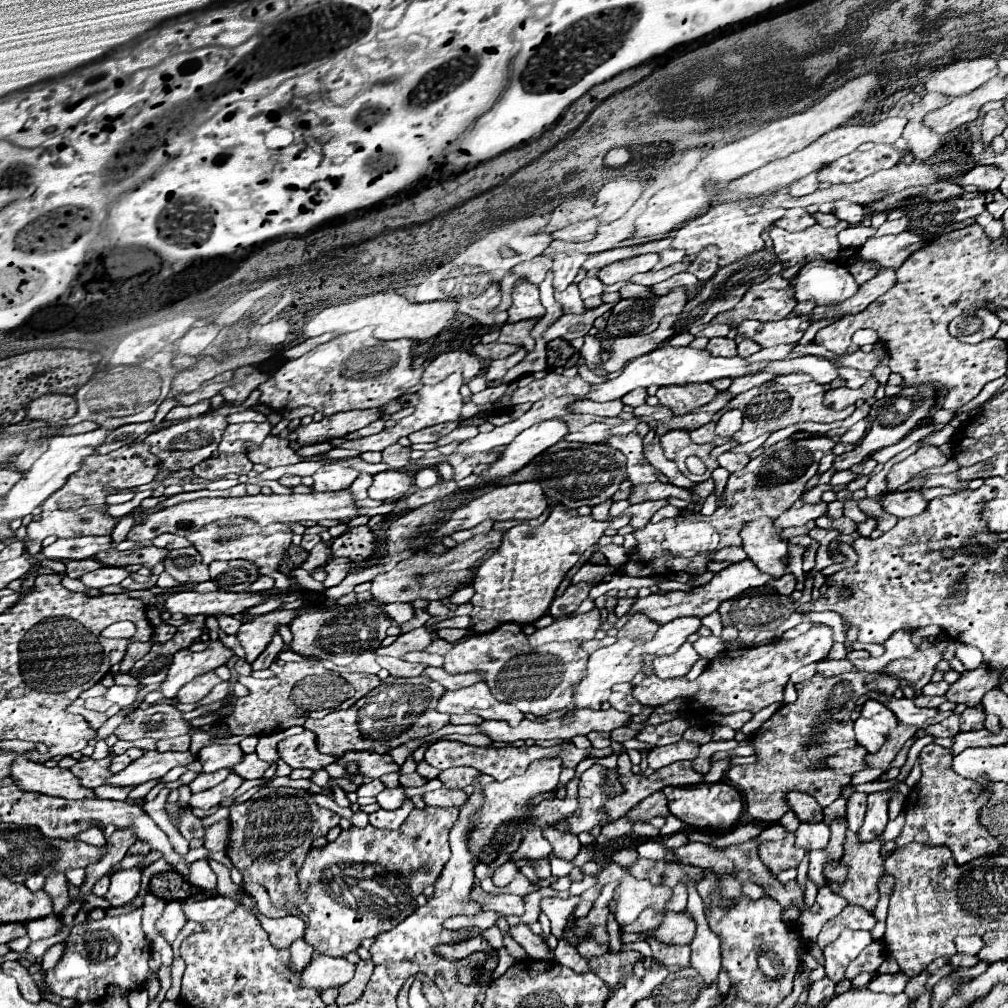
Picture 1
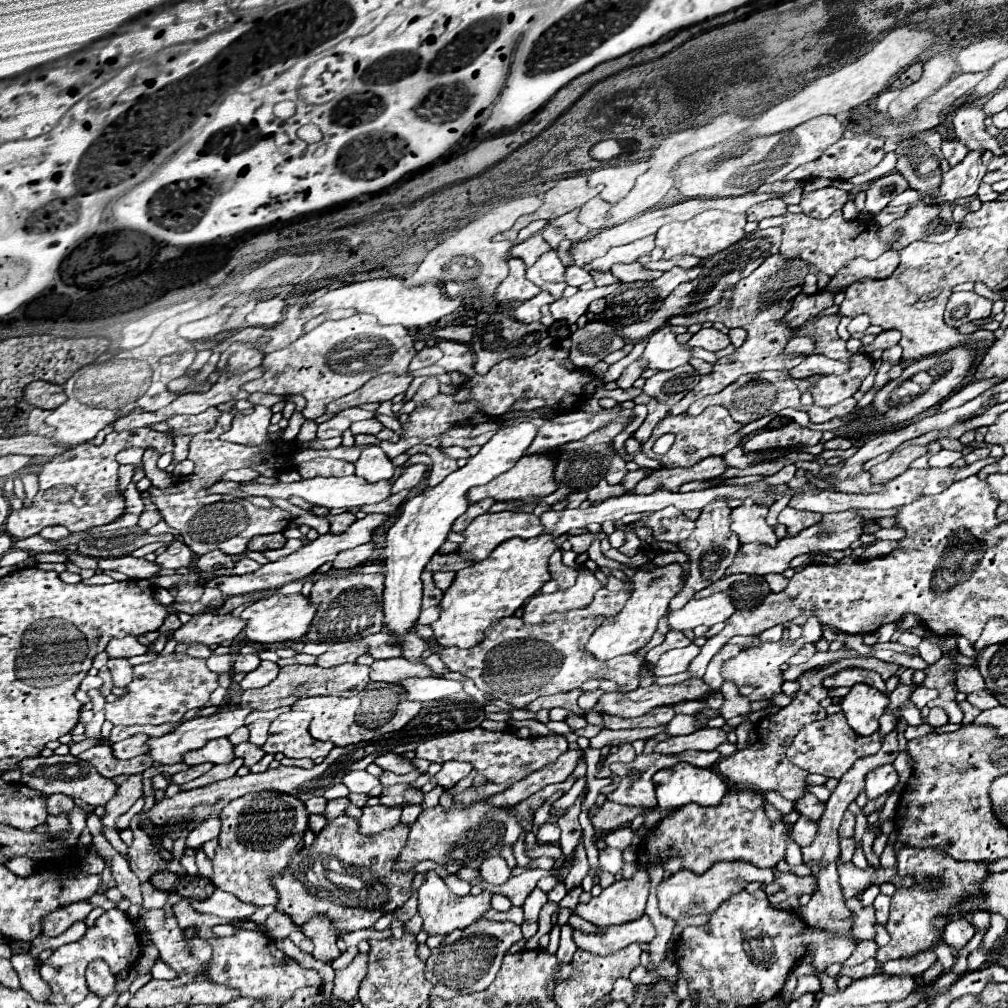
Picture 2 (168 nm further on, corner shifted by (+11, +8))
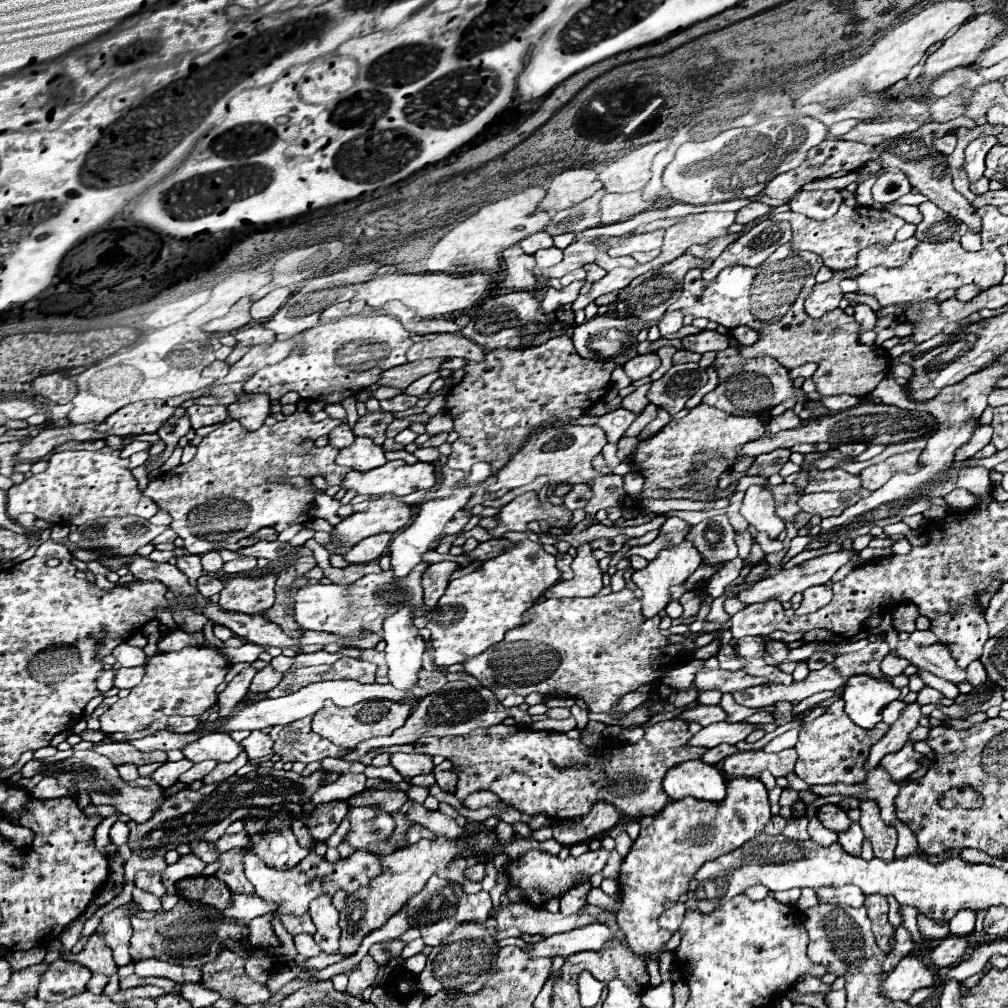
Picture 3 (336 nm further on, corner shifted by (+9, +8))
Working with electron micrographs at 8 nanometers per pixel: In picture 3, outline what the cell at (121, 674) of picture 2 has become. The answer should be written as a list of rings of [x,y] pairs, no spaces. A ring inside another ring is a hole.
[[[124,642],[122,646],[116,646],[112,650],[112,656],[126,668],[132,668],[132,666],[144,666],[146,664],[146,656],[144,656],[144,650],[138,648],[138,646],[130,646],[128,642]]]

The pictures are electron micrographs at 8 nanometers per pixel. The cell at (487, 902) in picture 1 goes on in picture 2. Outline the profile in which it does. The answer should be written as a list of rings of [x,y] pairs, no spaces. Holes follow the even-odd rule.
[[[428,872],[426,882],[418,890],[418,912],[424,918],[424,928],[428,930],[428,934],[450,934],[452,930],[470,926],[472,922],[476,922],[482,916],[482,912],[490,910],[492,896],[494,896],[492,892],[480,892],[476,896],[474,894],[456,896],[448,890],[448,886],[444,884],[444,880],[438,874]],[[430,892],[432,892],[432,904],[430,904]]]

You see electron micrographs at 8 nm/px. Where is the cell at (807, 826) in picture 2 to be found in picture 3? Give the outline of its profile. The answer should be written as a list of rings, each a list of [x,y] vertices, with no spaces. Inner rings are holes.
[[[810,818],[810,824],[808,824],[808,832],[810,832],[810,838],[820,844],[820,846],[830,846],[838,840],[838,834],[834,830],[828,830],[820,824],[818,818]]]

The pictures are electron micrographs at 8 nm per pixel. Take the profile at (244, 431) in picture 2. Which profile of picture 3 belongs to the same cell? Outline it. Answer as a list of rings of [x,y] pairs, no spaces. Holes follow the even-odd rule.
[[[242,394],[238,402],[228,406],[228,414],[246,430],[258,430],[270,416],[270,398],[266,394]]]

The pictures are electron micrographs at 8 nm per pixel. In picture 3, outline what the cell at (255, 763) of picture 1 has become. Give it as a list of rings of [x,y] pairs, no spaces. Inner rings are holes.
[[[262,730],[250,732],[250,736],[240,742],[240,746],[248,754],[248,758],[264,758],[272,754],[272,738]]]

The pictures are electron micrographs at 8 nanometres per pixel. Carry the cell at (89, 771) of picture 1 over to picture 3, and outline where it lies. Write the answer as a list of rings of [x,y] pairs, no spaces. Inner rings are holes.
[[[100,742],[100,744],[94,744],[94,750],[102,756],[108,756],[112,760],[112,764],[136,764],[136,766],[142,766],[142,764],[150,764],[150,762],[160,762],[164,764],[168,760],[168,754],[166,752],[140,752],[136,750],[134,746],[130,746],[130,742]]]

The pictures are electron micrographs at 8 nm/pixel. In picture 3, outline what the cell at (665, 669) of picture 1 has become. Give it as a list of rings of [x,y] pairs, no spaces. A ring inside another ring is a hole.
[[[714,640],[714,642],[710,642],[708,646],[704,646],[704,648],[700,648],[698,652],[694,652],[692,656],[694,656],[694,658],[700,658],[700,660],[708,660],[708,658],[716,656],[716,654],[718,654],[718,650],[720,650],[720,642],[718,642],[718,640]]]

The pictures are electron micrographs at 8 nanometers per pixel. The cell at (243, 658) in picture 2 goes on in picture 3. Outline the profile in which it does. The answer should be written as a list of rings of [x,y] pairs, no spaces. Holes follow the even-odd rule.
[[[248,666],[246,670],[242,670],[242,672],[220,692],[220,696],[218,696],[218,706],[220,706],[220,708],[218,708],[218,714],[220,714],[220,718],[228,718],[228,716],[232,714],[232,710],[238,706],[238,702],[246,696],[248,686],[250,686],[254,674],[256,674],[256,670],[254,670],[252,666]]]

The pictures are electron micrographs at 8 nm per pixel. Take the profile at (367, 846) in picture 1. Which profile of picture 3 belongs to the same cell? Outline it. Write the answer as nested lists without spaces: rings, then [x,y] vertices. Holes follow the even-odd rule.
[[[244,848],[242,864],[244,864],[244,874],[246,874],[248,882],[254,886],[256,894],[260,898],[264,898],[266,902],[276,902],[280,914],[290,914],[290,912],[304,914],[308,910],[308,904],[316,896],[320,896],[324,892],[332,894],[338,888],[342,888],[346,892],[354,892],[354,890],[358,890],[358,886],[368,886],[370,880],[380,874],[380,858],[366,850],[358,850],[350,858],[340,860],[336,864],[326,862],[316,852],[310,852],[298,866],[282,872],[282,870],[274,870],[270,866],[266,866],[266,862],[262,862],[256,854],[252,854],[250,848]]]

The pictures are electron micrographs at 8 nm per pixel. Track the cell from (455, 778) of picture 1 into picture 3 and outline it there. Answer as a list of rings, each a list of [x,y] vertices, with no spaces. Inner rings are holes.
[[[444,760],[442,764],[438,764],[438,766],[434,768],[434,776],[436,776],[436,782],[438,782],[438,786],[440,786],[442,790],[454,794],[456,784],[458,784],[458,774],[456,774],[454,764],[452,764],[450,760]]]

